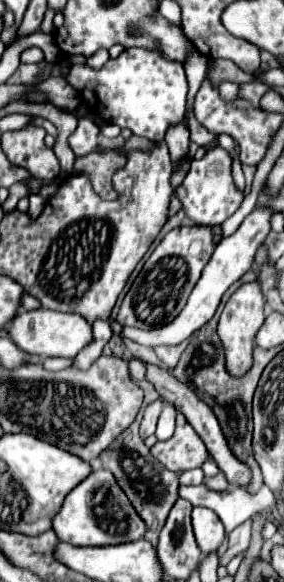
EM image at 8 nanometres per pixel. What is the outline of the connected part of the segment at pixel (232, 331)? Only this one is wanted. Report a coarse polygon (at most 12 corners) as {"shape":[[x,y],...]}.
{"shape":[[257,282],[243,284],[217,325],[225,370],[253,366],[253,340],[265,320]]}

